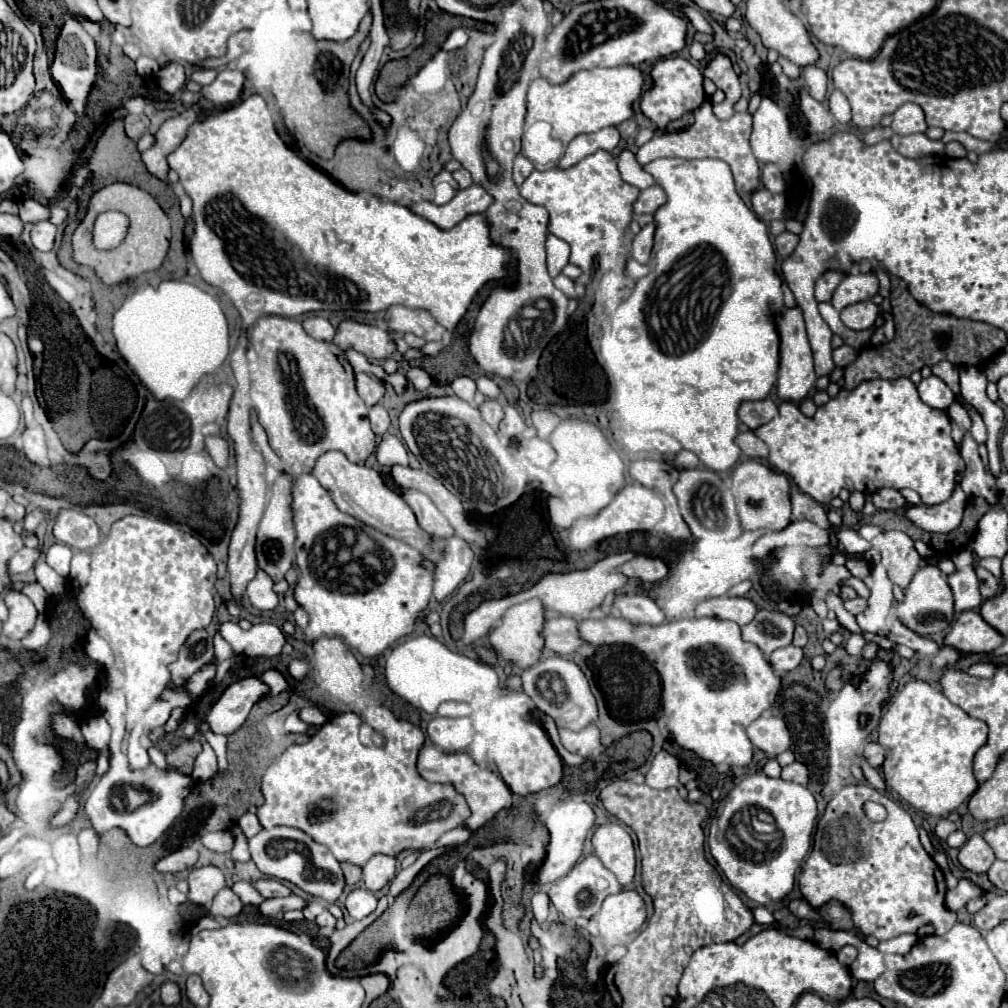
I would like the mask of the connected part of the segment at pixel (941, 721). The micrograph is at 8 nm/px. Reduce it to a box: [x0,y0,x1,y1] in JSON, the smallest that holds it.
[878,680,986,818]

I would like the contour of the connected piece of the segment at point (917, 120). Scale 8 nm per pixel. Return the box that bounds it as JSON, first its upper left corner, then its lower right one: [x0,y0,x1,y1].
[892,104,926,136]

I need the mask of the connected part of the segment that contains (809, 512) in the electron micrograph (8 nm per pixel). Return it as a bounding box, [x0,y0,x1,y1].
[790,492,834,530]

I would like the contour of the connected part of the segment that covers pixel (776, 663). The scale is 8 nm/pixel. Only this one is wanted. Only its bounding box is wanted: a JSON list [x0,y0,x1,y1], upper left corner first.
[768,646,802,672]

